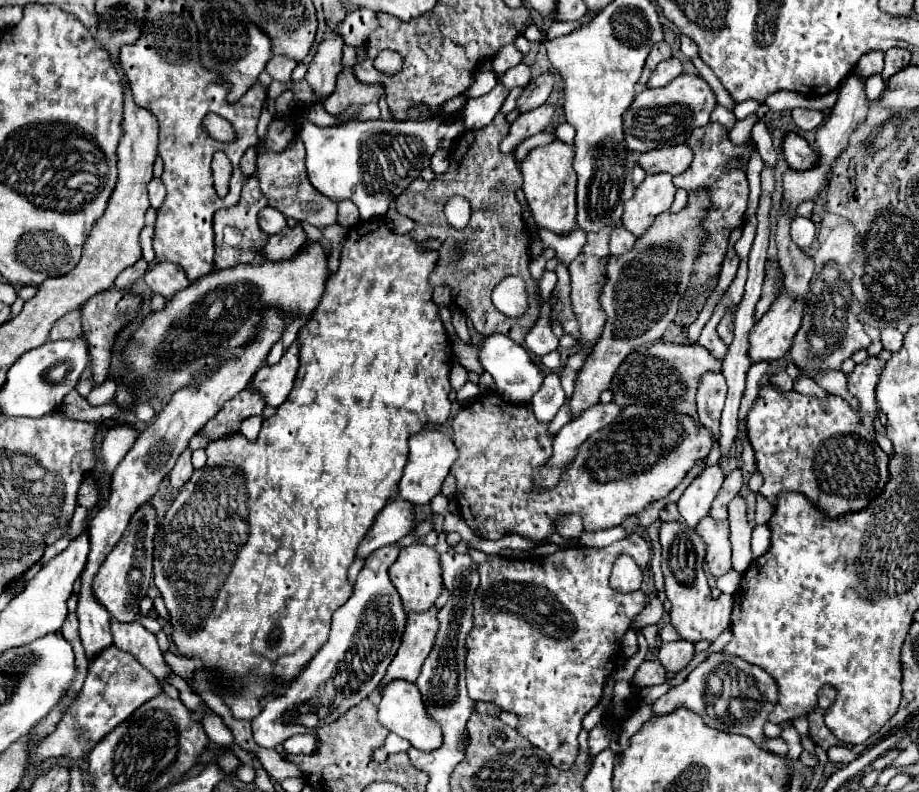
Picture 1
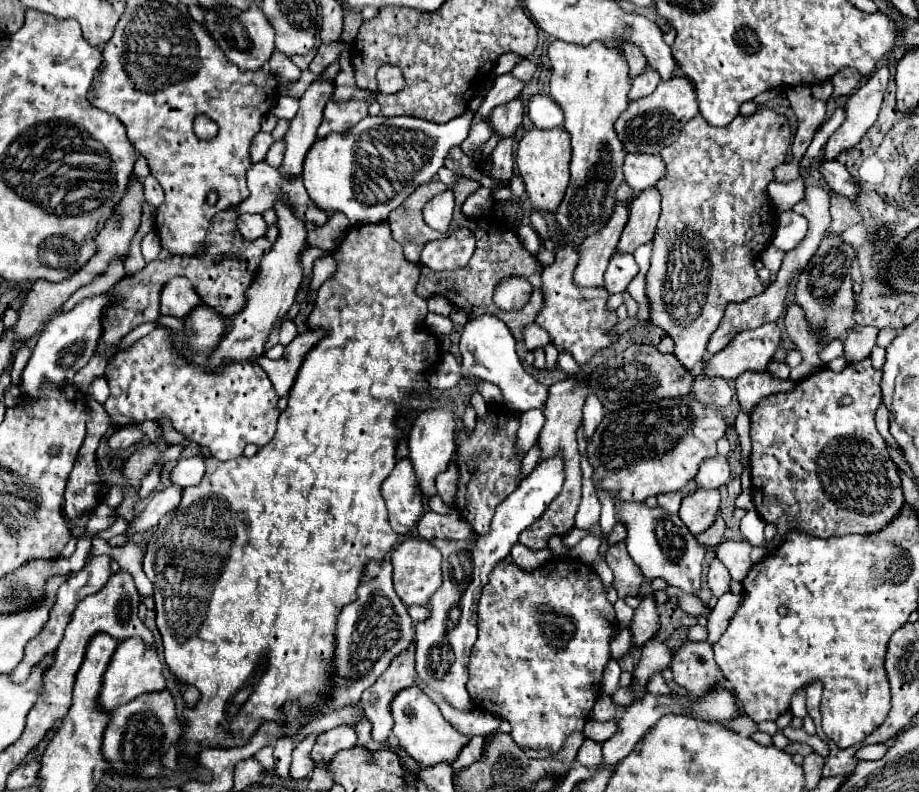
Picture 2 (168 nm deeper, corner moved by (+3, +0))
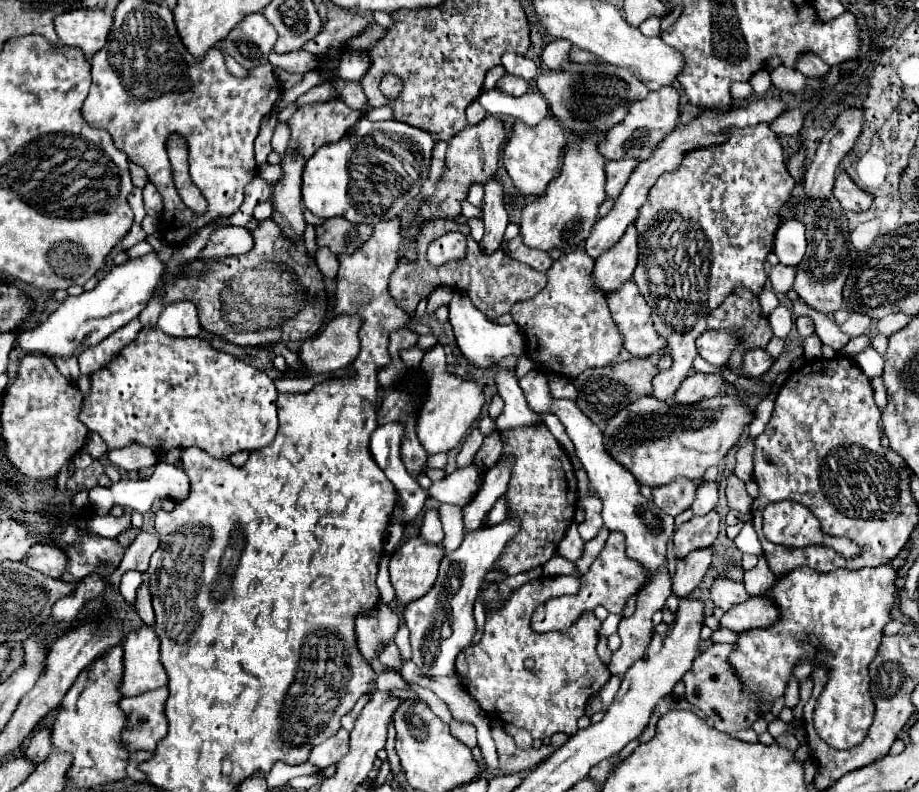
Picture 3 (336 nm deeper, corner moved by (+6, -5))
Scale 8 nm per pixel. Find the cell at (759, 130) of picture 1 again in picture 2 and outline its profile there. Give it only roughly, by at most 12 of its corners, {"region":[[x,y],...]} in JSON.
{"region":[[768,245],[760,255],[770,273],[780,269],[784,251],[776,251],[774,245]]}

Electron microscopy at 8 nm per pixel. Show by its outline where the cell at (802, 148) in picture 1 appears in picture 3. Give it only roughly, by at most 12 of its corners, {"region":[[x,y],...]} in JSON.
{"region":[[845,170],[839,172],[833,194],[841,208],[863,212],[873,198]]}

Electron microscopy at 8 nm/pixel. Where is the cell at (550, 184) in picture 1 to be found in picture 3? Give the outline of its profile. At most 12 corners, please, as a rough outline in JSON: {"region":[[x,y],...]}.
{"region":[[553,118],[517,120],[503,164],[523,196],[559,176],[567,144]]}

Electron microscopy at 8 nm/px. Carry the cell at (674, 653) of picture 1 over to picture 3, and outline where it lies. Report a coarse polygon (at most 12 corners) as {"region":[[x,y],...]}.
{"region":[[709,644],[683,676],[685,698],[729,736],[753,726],[757,702]]}

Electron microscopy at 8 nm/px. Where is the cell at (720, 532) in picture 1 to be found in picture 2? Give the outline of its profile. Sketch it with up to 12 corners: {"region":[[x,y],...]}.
{"region":[[718,559],[710,565],[708,587],[714,597],[730,591],[730,573]]}

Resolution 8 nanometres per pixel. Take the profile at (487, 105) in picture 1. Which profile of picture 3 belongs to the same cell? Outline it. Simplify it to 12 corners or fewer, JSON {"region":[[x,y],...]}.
{"region":[[505,74],[497,88],[511,96],[523,96],[527,82],[519,76]]}

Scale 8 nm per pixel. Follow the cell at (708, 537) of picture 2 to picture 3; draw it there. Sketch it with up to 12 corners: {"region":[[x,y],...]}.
{"region":[[713,548],[677,558],[673,592],[689,596],[711,564]]}

